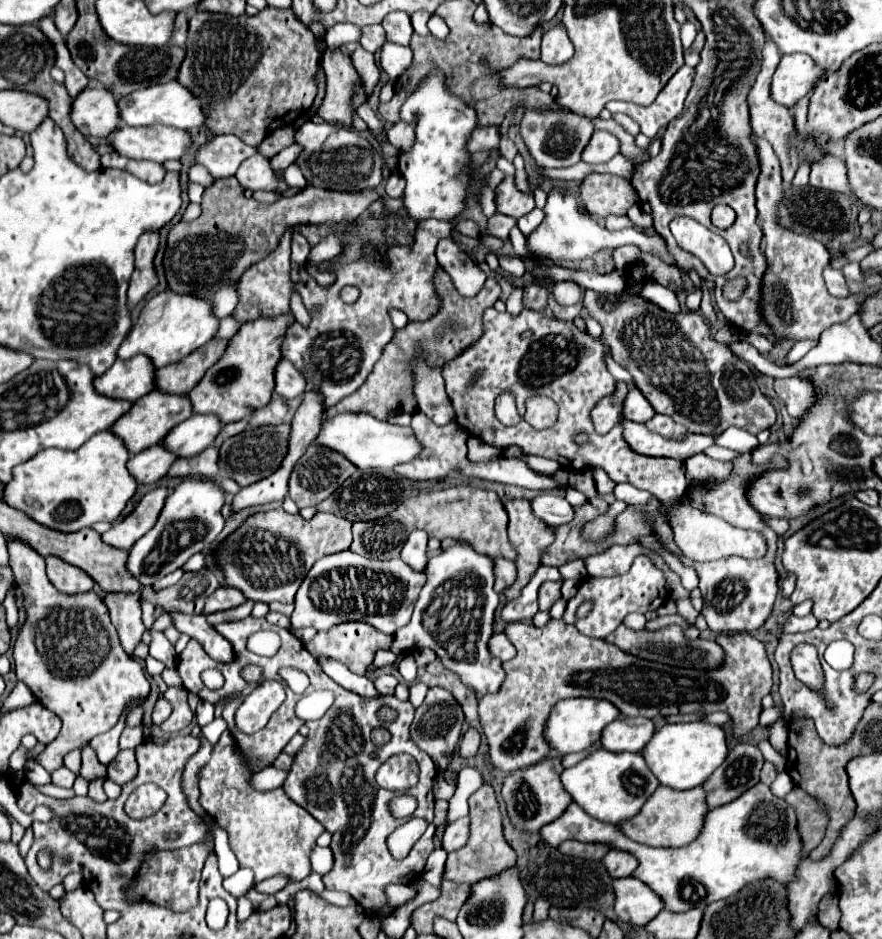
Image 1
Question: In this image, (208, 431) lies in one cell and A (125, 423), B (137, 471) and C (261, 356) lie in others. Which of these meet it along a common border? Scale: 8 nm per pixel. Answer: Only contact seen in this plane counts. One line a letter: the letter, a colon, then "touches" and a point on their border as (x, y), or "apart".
A: touches (176, 425)
B: touches (169, 450)
C: touches (211, 414)

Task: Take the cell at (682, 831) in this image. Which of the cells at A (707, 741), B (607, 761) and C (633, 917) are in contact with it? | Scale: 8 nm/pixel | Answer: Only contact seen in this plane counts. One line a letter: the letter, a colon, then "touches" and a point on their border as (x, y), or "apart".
A: touches (678, 789)
B: touches (641, 807)
C: apart

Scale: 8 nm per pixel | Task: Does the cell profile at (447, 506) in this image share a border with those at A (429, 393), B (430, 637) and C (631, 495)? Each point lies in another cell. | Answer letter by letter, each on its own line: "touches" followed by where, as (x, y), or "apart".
A: apart
B: touches (476, 549)
C: apart

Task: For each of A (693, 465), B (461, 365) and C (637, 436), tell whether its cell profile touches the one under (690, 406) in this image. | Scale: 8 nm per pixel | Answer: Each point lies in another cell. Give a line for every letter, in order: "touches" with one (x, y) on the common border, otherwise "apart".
A: apart
B: touches (607, 344)
C: touches (701, 433)

